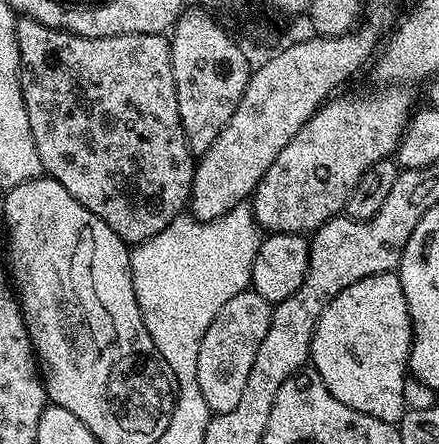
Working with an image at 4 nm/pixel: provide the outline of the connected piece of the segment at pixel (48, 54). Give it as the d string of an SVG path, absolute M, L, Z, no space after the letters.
M20 18L16 21L16 41L20 55L20 89L24 105L30 118L30 130L34 134L34 146L38 150L38 158L42 162L44 172L57 180L90 214L102 218L118 238L122 238L129 246L140 244L144 240L154 238L175 216L185 211L188 196L192 193L192 173L194 171L194 154L188 148L188 139L184 136L182 122L178 114L178 94L172 69L172 50L169 41L163 35L147 36L146 34L130 34L129 36L79 36L73 32L64 32L60 28L51 28L37 20Z

